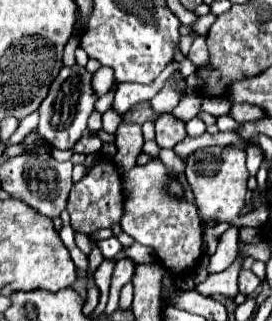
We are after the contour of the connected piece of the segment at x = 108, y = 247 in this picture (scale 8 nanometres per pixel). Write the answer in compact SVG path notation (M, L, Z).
M111 237L111 239L103 239L103 241L99 241L99 247L101 247L101 253L103 253L103 257L107 257L107 259L113 259L121 249L123 249L123 245L115 239L115 237Z

